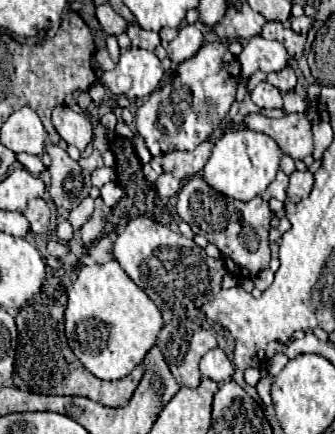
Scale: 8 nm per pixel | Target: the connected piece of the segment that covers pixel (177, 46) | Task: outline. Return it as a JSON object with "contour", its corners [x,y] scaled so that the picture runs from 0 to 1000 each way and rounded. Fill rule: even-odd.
{"contour":[[[558,55],[558,60],[546,60],[546,65],[534,69],[534,83],[528,83],[516,97],[504,97],[504,106],[499,106],[499,129],[510,134],[510,143],[540,147],[546,138],[558,138],[558,134],[570,134],[576,124],[588,124],[588,115],[600,111],[600,101],[606,101],[606,78],[600,78],[600,69]]]}

